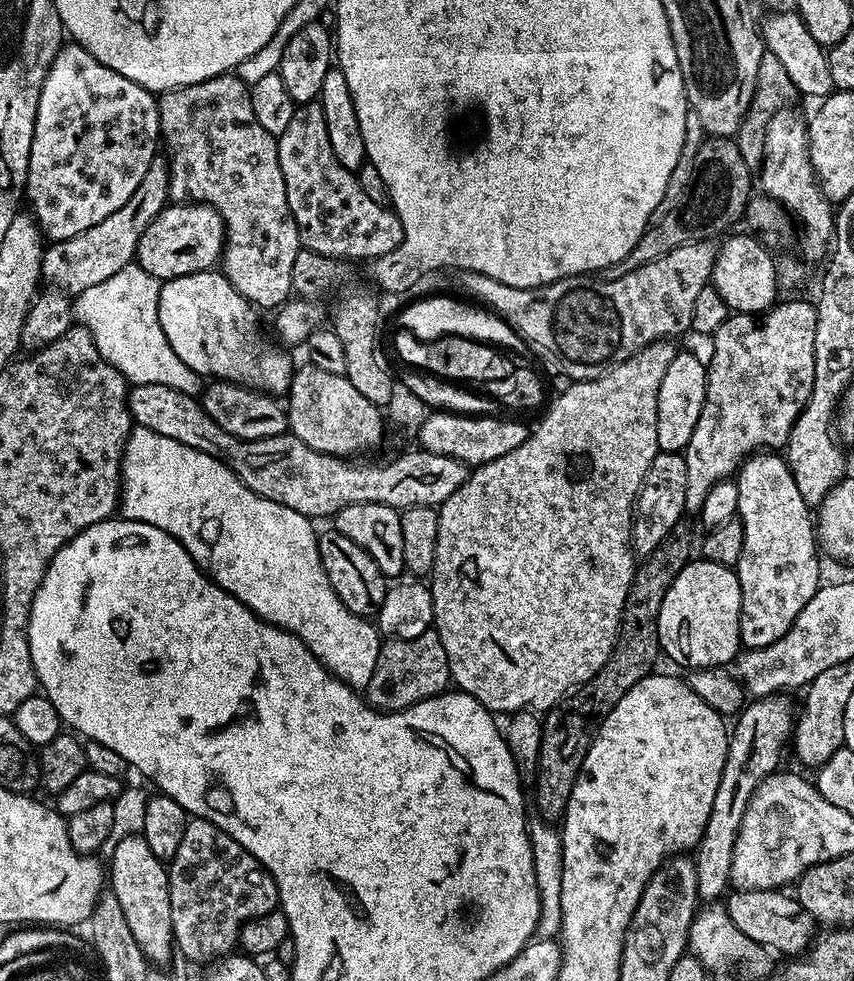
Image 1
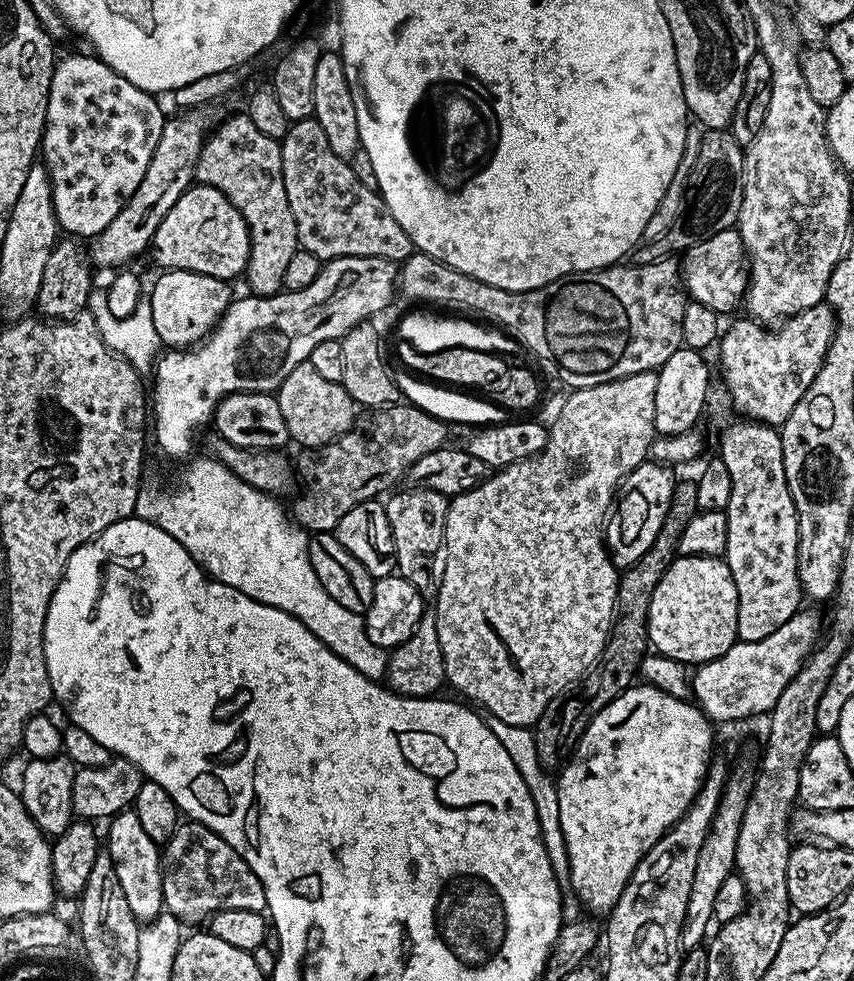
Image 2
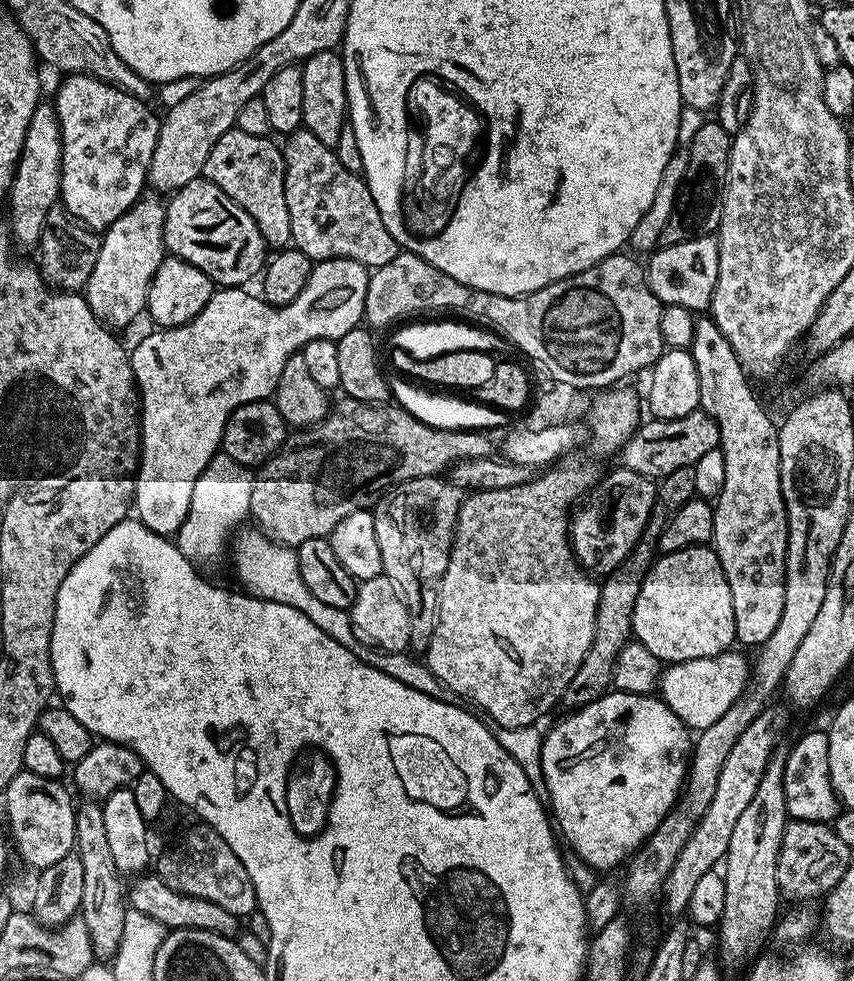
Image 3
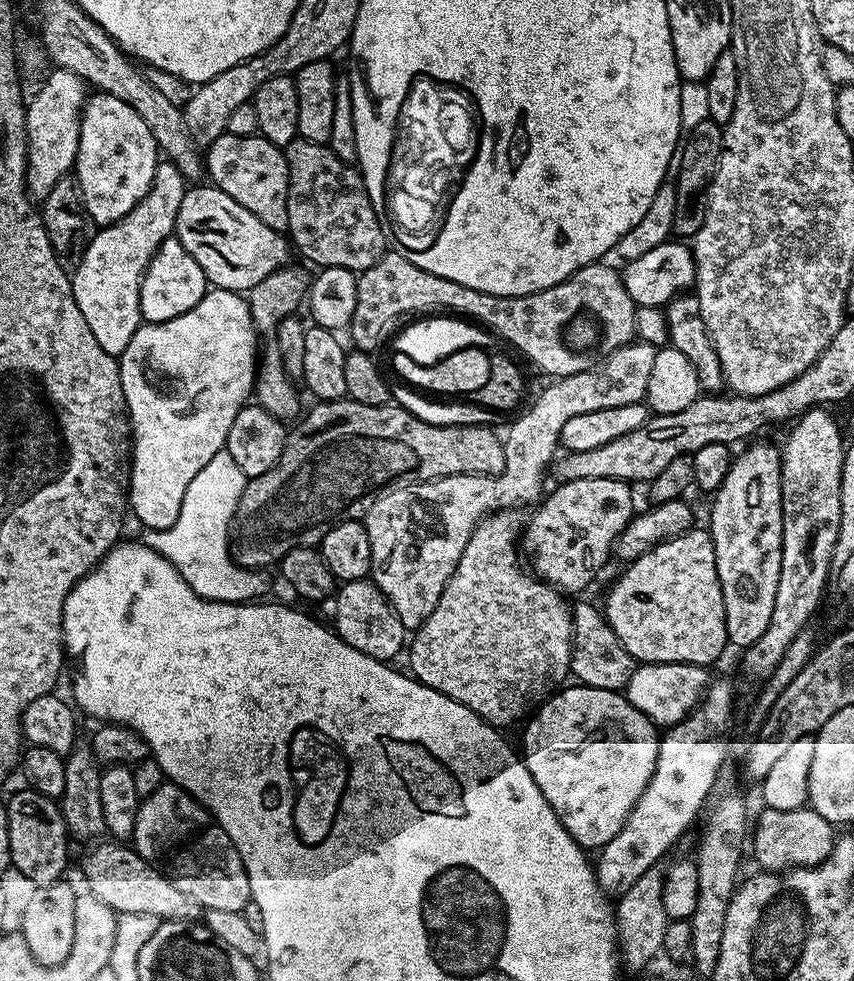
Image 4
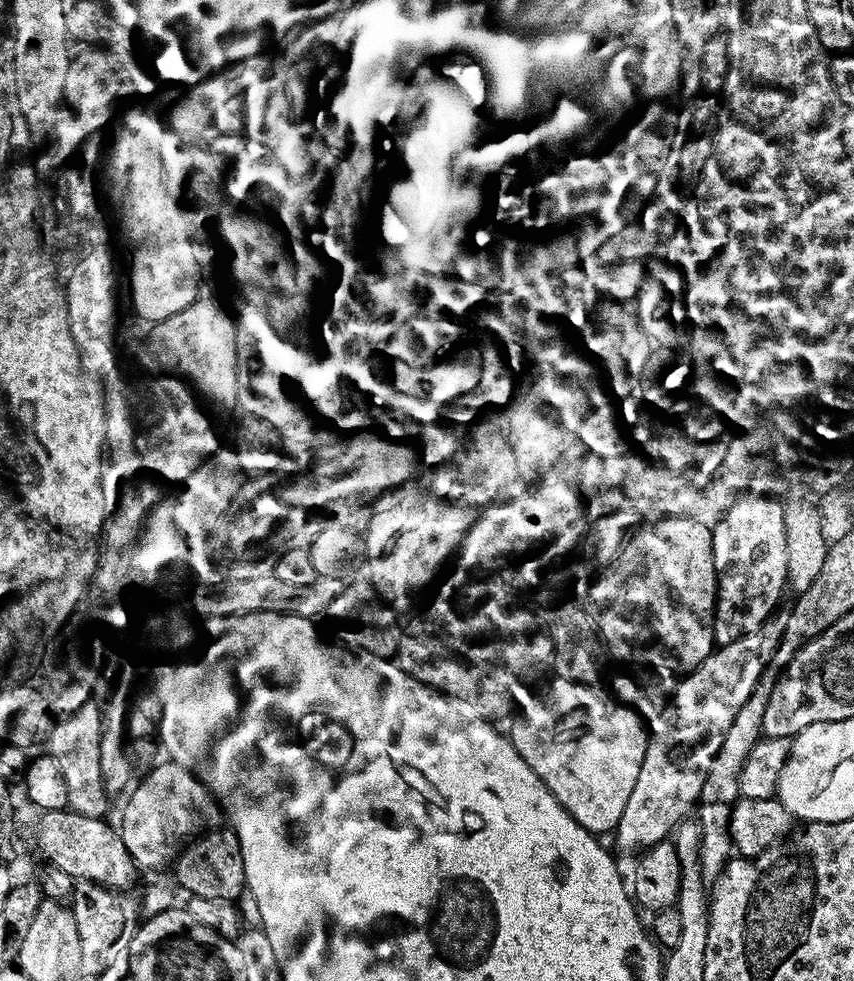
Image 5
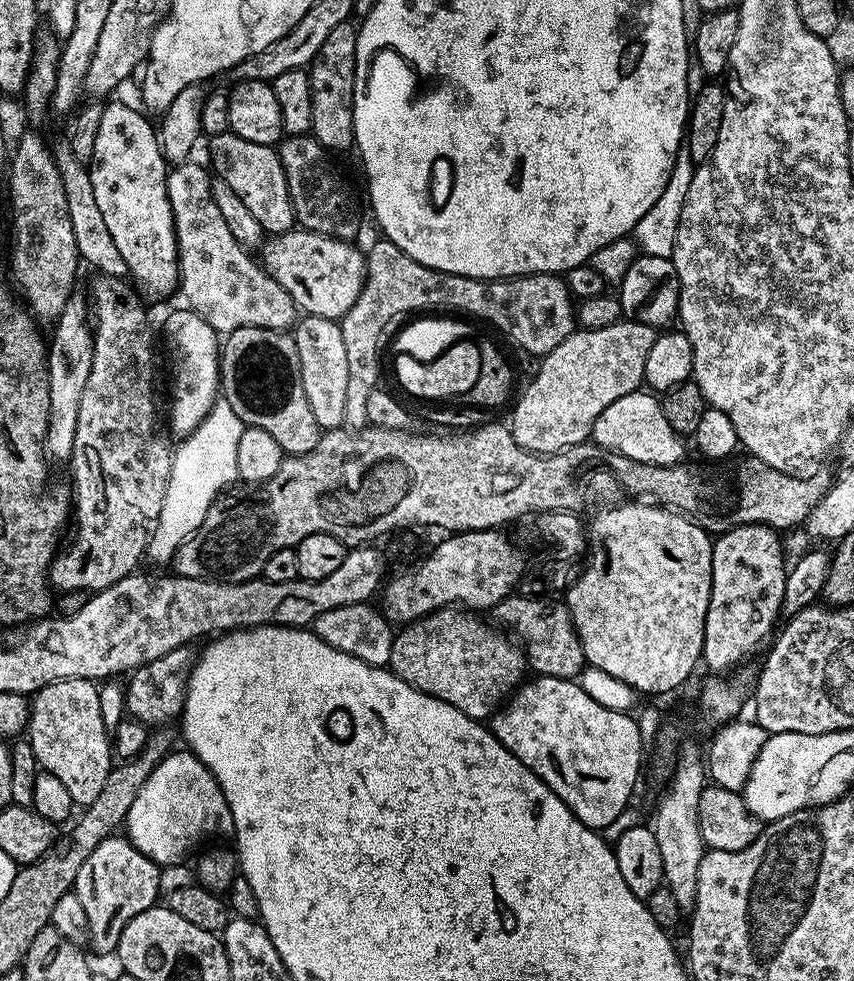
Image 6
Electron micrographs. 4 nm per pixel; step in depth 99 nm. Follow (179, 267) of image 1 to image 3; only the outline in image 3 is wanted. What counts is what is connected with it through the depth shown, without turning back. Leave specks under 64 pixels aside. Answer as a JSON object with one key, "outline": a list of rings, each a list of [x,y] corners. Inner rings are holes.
{"outline":[[[203,178],[171,193],[164,213],[164,246],[171,255],[173,252],[176,260],[185,260],[205,272],[216,286],[247,285],[247,280],[261,275],[266,263],[266,245],[254,218],[250,218],[250,214],[246,214],[246,210],[242,210],[242,206],[238,206],[238,202],[234,202],[234,198],[226,195],[218,185]]]}

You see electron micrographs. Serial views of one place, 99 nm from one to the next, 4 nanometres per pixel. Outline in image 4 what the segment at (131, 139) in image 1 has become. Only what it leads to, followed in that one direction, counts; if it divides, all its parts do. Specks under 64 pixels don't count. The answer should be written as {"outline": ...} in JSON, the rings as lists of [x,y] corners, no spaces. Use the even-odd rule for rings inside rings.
{"outline":[[[96,92],[85,99],[74,179],[80,185],[84,211],[93,221],[111,222],[127,214],[152,189],[157,163],[158,149],[150,126],[122,98]]]}

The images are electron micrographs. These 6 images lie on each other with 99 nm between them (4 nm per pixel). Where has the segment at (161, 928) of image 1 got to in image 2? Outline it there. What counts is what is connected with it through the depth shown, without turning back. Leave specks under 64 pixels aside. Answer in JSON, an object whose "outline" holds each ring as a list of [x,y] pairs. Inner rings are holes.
{"outline":[[[127,808],[113,817],[106,832],[106,854],[114,862],[114,870],[118,873],[118,883],[126,893],[126,902],[130,902],[130,910],[137,921],[149,922],[165,911],[162,898],[162,874],[164,873],[161,849],[142,829],[142,824],[133,809]]]}

